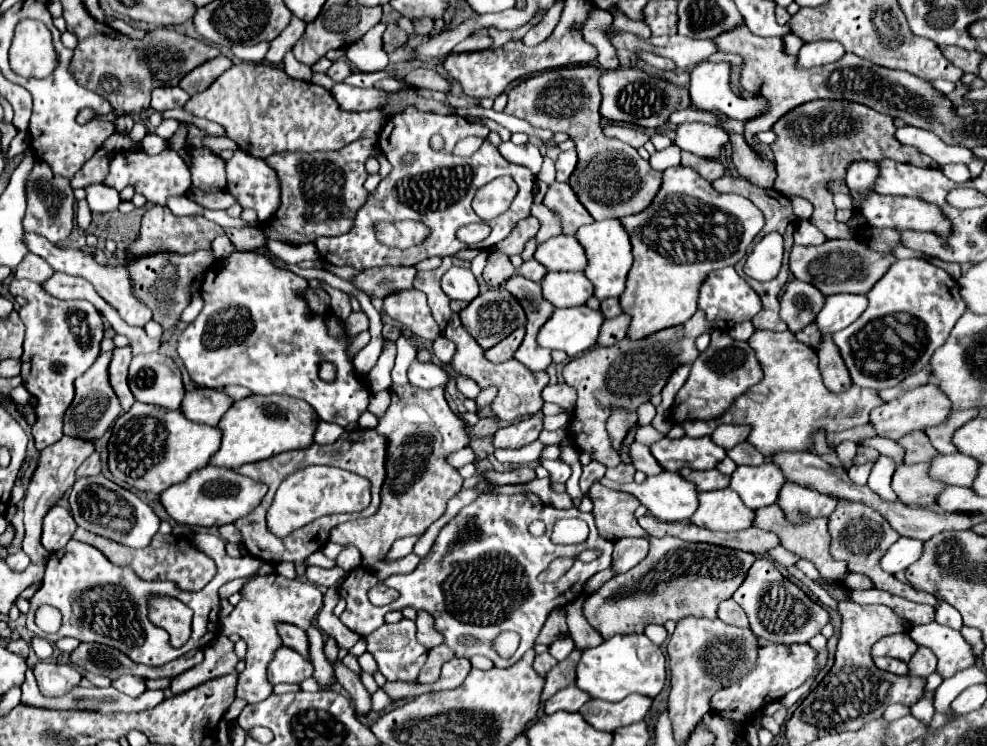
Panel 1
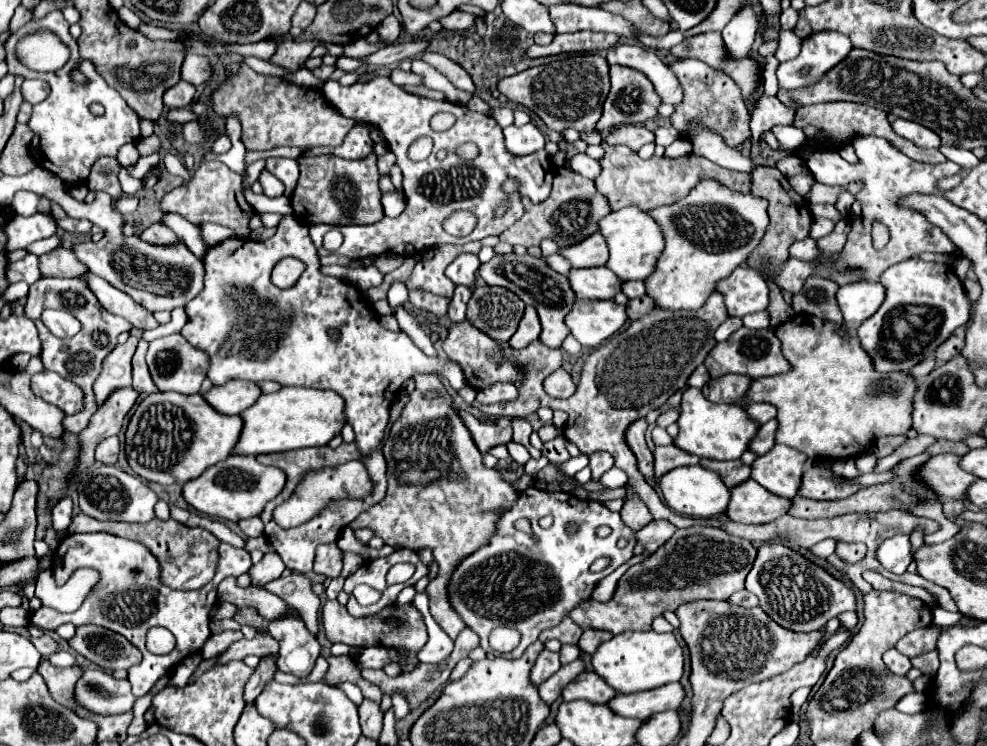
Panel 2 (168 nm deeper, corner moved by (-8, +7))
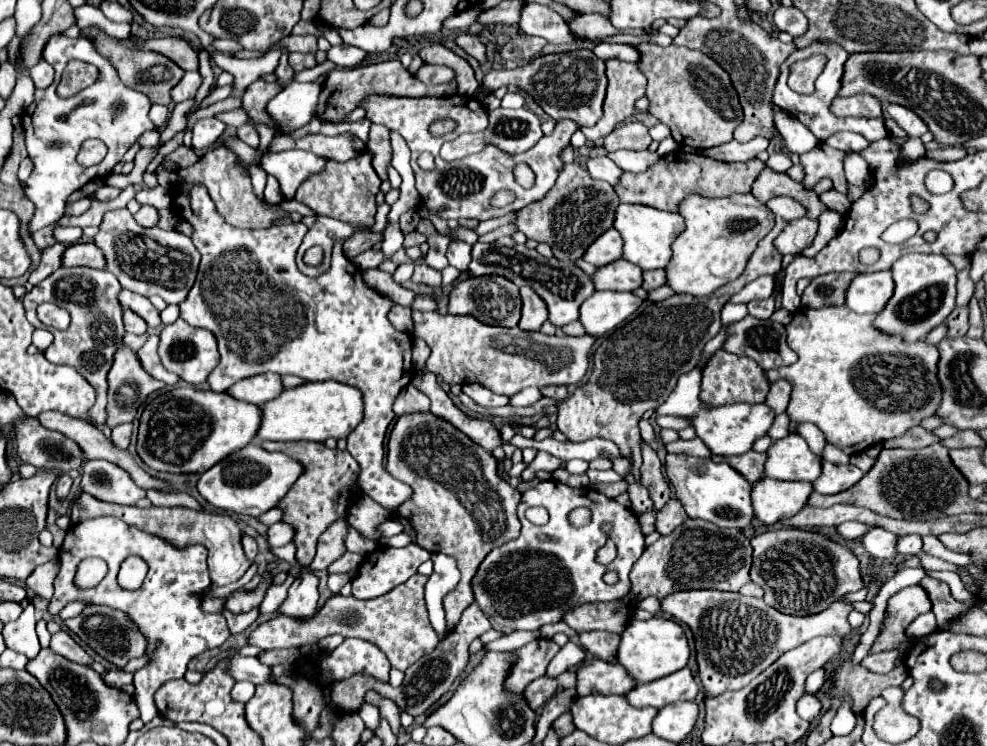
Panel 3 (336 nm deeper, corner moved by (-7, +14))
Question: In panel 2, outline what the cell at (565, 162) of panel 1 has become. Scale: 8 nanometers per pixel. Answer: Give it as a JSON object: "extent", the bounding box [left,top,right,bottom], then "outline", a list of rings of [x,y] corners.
{"extent":[570,153,600,181],"outline":[[[578,153],[570,161],[570,167],[572,167],[572,171],[576,171],[576,173],[580,173],[586,179],[592,179],[592,181],[600,175],[600,163],[594,161],[594,159],[590,159],[586,153]]]}

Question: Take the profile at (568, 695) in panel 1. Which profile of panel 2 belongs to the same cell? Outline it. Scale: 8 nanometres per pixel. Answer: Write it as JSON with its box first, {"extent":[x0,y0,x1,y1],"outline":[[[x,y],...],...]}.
{"extent":[562,671,616,703],"outline":[[[594,671],[580,673],[562,693],[564,701],[584,699],[590,703],[608,703],[614,695],[616,695],[616,689],[608,687],[608,683],[604,683],[604,679],[600,679]]]}

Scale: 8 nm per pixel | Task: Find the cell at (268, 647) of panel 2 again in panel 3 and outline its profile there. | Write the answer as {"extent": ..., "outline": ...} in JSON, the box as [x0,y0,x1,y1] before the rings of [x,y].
{"extent":[247,574,439,672],"outline":[[[415,574],[411,576],[405,584],[393,588],[385,596],[373,598],[373,600],[355,600],[353,596],[331,596],[319,610],[317,614],[307,620],[291,620],[291,618],[271,618],[263,624],[259,624],[247,638],[251,646],[259,646],[263,650],[271,648],[291,648],[291,646],[303,646],[303,644],[317,644],[321,638],[329,634],[341,634],[341,636],[353,636],[367,640],[375,646],[379,646],[393,668],[405,672],[409,666],[413,666],[423,654],[429,654],[435,650],[439,644],[439,638],[435,630],[431,628],[427,620],[427,608],[423,600],[423,586],[427,582],[427,576]]]}

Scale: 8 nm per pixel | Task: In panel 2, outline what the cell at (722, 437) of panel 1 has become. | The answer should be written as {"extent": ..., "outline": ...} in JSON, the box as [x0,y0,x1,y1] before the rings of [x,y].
{"extent":[746,403,776,425],"outline":[[[750,403],[750,405],[746,407],[746,411],[748,411],[748,415],[750,415],[754,421],[758,421],[760,425],[764,425],[766,421],[770,421],[770,419],[776,417],[776,407],[772,407],[770,403]]]}

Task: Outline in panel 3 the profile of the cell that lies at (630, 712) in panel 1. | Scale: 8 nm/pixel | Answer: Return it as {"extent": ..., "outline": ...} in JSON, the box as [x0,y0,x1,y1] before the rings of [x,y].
{"extent":[625,668,699,708],"outline":[[[689,668],[663,676],[663,680],[653,680],[651,684],[637,684],[625,694],[625,700],[635,708],[663,708],[677,700],[695,700],[699,688],[691,676]]]}

